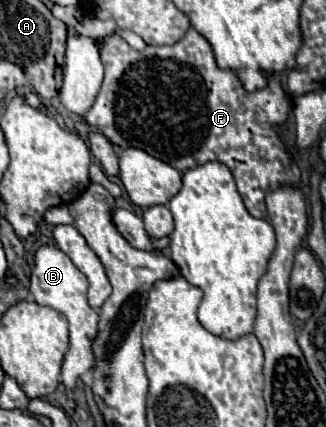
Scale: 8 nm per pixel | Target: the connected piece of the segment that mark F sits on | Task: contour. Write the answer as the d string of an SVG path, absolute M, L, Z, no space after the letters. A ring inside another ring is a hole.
M189 27L179 43L167 47L147 45L145 51L135 51L119 35L113 35L101 47L101 63L105 65L105 79L85 119L99 127L111 143L119 145L121 149L139 147L181 173L207 161L225 163L237 181L237 189L247 211L259 219L267 217L263 203L267 191L279 187L281 183L299 185L299 167L281 139L291 101L287 99L277 75L271 75L271 89L265 87L253 93L245 91L235 71L217 67L209 41L193 27Z

